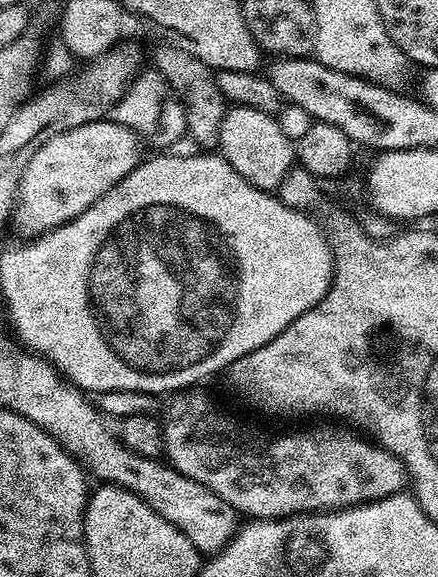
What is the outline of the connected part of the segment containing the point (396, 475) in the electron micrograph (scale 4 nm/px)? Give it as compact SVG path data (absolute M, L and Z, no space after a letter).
M189 389L184 393L174 394L170 398L173 400L170 401L169 408L167 406L164 408L163 416L165 415L165 419L163 418L161 423L161 437L165 442L163 455L169 466L176 471L191 477L191 481L199 481L199 485L207 485L207 489L211 489L211 493L223 497L223 501L227 501L227 505L231 505L237 510L238 516L248 517L249 519L286 519L292 515L307 515L311 511L340 511L342 507L357 507L361 503L374 503L383 497L402 494L406 490L407 476L405 474L405 465L399 461L399 457L395 457L386 447L382 447L380 443L372 438L366 437L348 426L305 427L302 431L285 431L282 435L260 435L257 431L248 431L239 420L232 419L229 415L224 415L213 404L213 399L207 392L197 390L201 389Z

